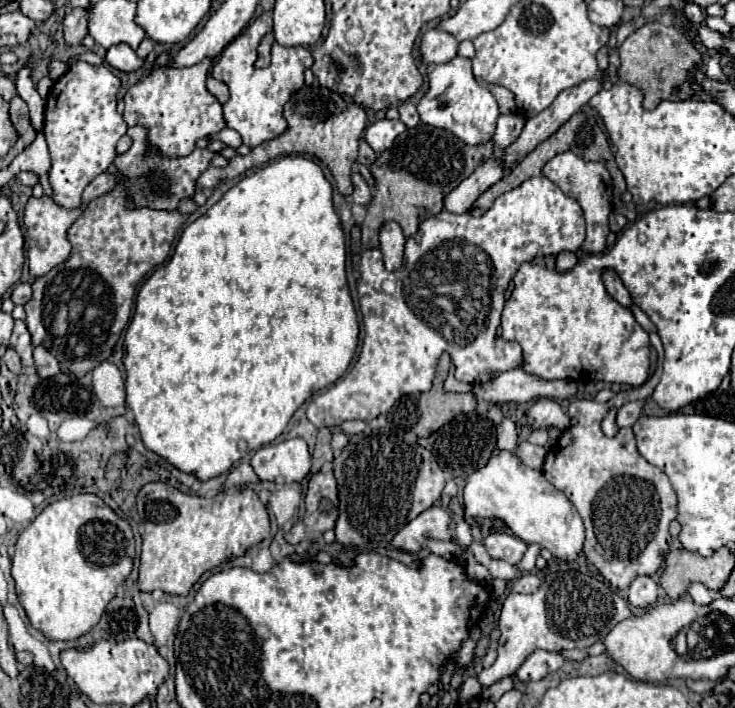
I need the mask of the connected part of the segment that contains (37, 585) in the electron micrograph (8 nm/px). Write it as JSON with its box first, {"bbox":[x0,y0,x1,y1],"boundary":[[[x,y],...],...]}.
{"bbox":[11,493,135,641],"boundary":[[[77,493],[47,505],[35,521],[21,531],[11,575],[31,625],[47,639],[69,641],[97,625],[117,585],[131,573],[133,557],[135,539],[131,525],[101,497]]]}

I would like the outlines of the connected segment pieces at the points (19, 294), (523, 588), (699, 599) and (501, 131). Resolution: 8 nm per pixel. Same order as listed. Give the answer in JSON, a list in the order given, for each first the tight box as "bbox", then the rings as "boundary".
[{"bbox":[11,283,33,305],"boundary":[[[19,283],[19,285],[13,289],[11,299],[13,299],[15,305],[25,305],[25,301],[29,301],[31,295],[33,295],[31,285],[29,285],[29,283]]]},{"bbox":[513,573,541,593],"boundary":[[[525,573],[513,583],[513,591],[515,593],[535,593],[539,585],[541,585],[541,579],[535,573]]]},{"bbox":[687,583,719,605],"boundary":[[[693,583],[693,585],[689,587],[687,595],[689,595],[695,603],[699,603],[699,605],[709,605],[719,593],[717,593],[717,591],[709,591],[709,589],[707,589],[705,585],[701,585],[701,583]]]},{"bbox":[493,113,525,149],"boundary":[[[509,113],[509,115],[499,115],[497,119],[497,129],[493,135],[493,143],[499,149],[509,147],[521,133],[521,129],[525,127],[525,117],[521,117],[519,113]]]}]

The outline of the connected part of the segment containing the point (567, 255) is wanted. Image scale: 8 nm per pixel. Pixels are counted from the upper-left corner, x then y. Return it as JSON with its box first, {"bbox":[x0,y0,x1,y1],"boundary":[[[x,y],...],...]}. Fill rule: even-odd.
{"bbox":[557,251,577,271],"boundary":[[[561,251],[559,255],[557,255],[557,271],[569,271],[575,263],[577,263],[577,255],[575,253],[571,253],[571,251]]]}

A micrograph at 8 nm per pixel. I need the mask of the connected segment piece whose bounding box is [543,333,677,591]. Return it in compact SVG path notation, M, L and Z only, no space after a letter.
M649 333L649 339L651 339L651 345L659 353L657 371L641 387L621 391L607 403L597 403L595 399L573 399L569 403L567 413L569 413L569 417L577 419L577 425L571 425L569 429L565 429L561 433L555 447L547 453L545 467L543 467L545 479L553 487L557 487L561 493L565 493L565 497L577 507L577 511L585 523L585 533L587 533L585 549L583 549L585 557L599 569L599 573L605 577L605 581L609 581L611 587L617 587L621 591L627 589L629 583L637 575L653 575L659 569L659 565L665 559L665 553L669 549L669 543L671 543L669 523L677 517L677 497L675 497L675 491L673 491L667 475L661 469L657 469L655 465L647 463L639 455L639 451L635 447L633 431L623 429L619 433L619 437L613 437L613 439L605 437L605 433L601 431L601 421L603 421L605 413L609 413L609 409L621 407L621 405L625 405L629 401L637 401L637 399L645 401L653 393L653 387L657 385L659 373L661 373L663 345L661 345L661 339L657 333Z

